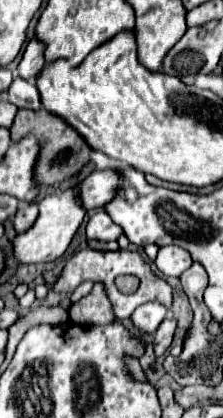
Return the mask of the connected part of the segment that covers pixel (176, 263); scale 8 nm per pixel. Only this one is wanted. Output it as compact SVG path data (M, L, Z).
M166 245L166 247L160 247L154 263L162 275L180 277L192 265L192 257L190 253L186 253L186 249L178 245Z

